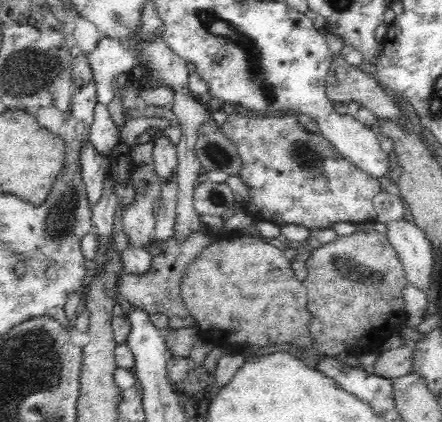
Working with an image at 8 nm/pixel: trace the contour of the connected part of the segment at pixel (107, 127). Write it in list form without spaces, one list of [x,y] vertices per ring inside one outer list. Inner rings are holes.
[[[97,100],[93,115],[89,142],[102,156],[108,157],[110,150],[120,143],[120,126],[112,120],[107,105],[100,104]]]

